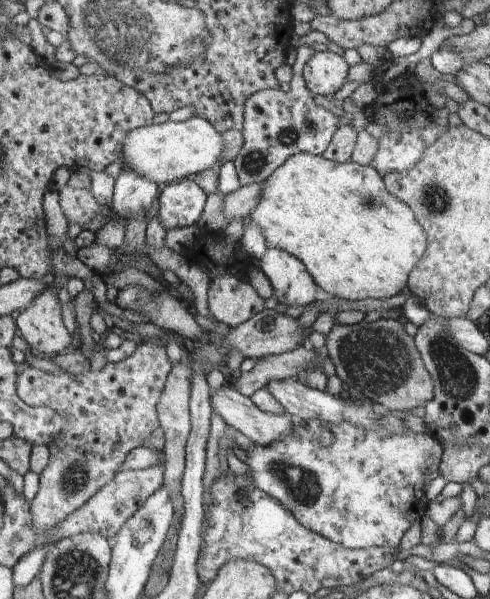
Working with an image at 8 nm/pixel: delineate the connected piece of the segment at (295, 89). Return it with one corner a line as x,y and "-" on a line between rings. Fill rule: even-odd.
303,45
296,48
296,59
291,66
292,77
288,83
290,84
289,91
284,91
281,88
262,90
247,101
245,129
243,132
245,144
240,150
239,156
234,160
243,186
266,183
282,164
285,164
296,154
306,152
322,156
332,143
335,133
339,130
337,115
342,115
343,113
338,111
337,114
331,114
325,111
324,108
316,106
312,101
310,91
306,88
303,78
304,66
314,54
315,52
310,46

